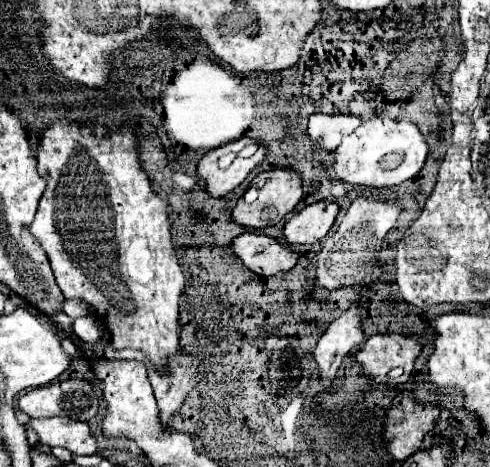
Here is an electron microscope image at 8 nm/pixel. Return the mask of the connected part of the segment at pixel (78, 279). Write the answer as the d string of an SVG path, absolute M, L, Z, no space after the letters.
M64 117L46 127L36 157L38 173L48 185L30 231L40 239L58 287L66 299L82 299L96 311L96 319L110 329L112 345L116 349L140 349L160 369L164 359L180 347L178 301L184 287L184 275L172 245L168 203L154 193L150 179L142 169L134 129L108 129L90 121L70 123Z

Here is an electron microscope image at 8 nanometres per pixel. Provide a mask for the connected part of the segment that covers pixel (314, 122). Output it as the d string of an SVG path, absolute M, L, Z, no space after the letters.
M314 113L308 119L308 135L324 149L332 151L340 145L342 137L362 124L361 118L351 115Z

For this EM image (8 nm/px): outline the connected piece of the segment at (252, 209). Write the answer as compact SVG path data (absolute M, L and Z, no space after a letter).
M272 169L272 171L264 171L260 173L252 183L256 181L264 181L264 187L260 189L260 195L254 203L244 203L242 199L238 201L238 205L234 207L232 211L232 219L238 223L238 225L246 225L246 227L254 227L254 229L260 229L260 227L268 227L268 225L276 225L280 223L290 211L294 211L294 207L300 203L300 199L304 197L304 191L302 191L302 179L296 171L292 169Z

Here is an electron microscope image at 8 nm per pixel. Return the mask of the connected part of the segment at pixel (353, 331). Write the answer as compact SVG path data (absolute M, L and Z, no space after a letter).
M352 305L346 313L334 319L332 325L326 329L326 333L320 337L314 351L314 359L320 367L322 385L330 385L342 359L352 349L364 343L366 335L362 331L362 319L364 319L362 305Z

